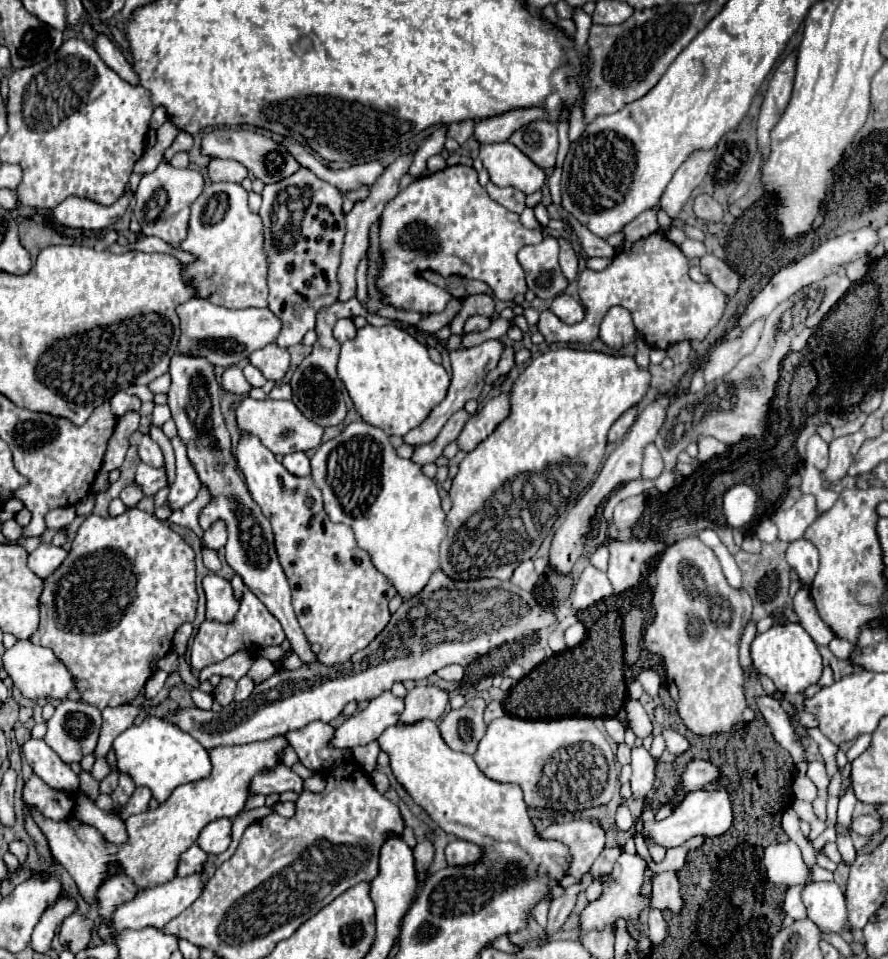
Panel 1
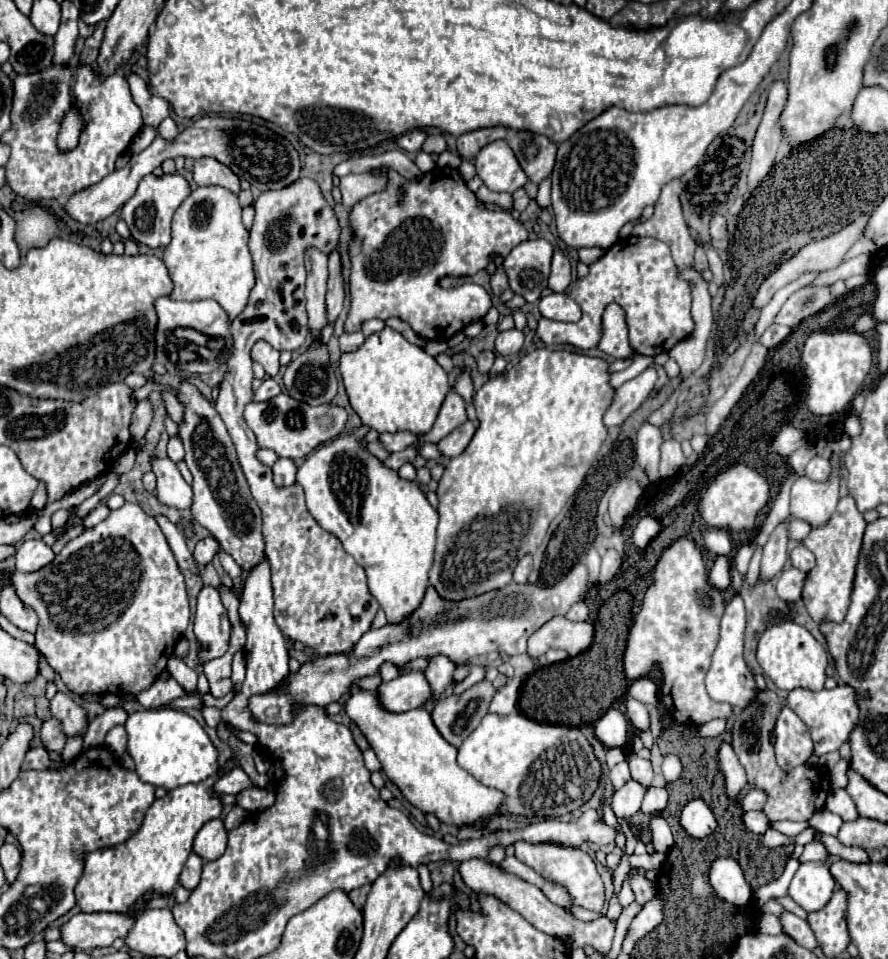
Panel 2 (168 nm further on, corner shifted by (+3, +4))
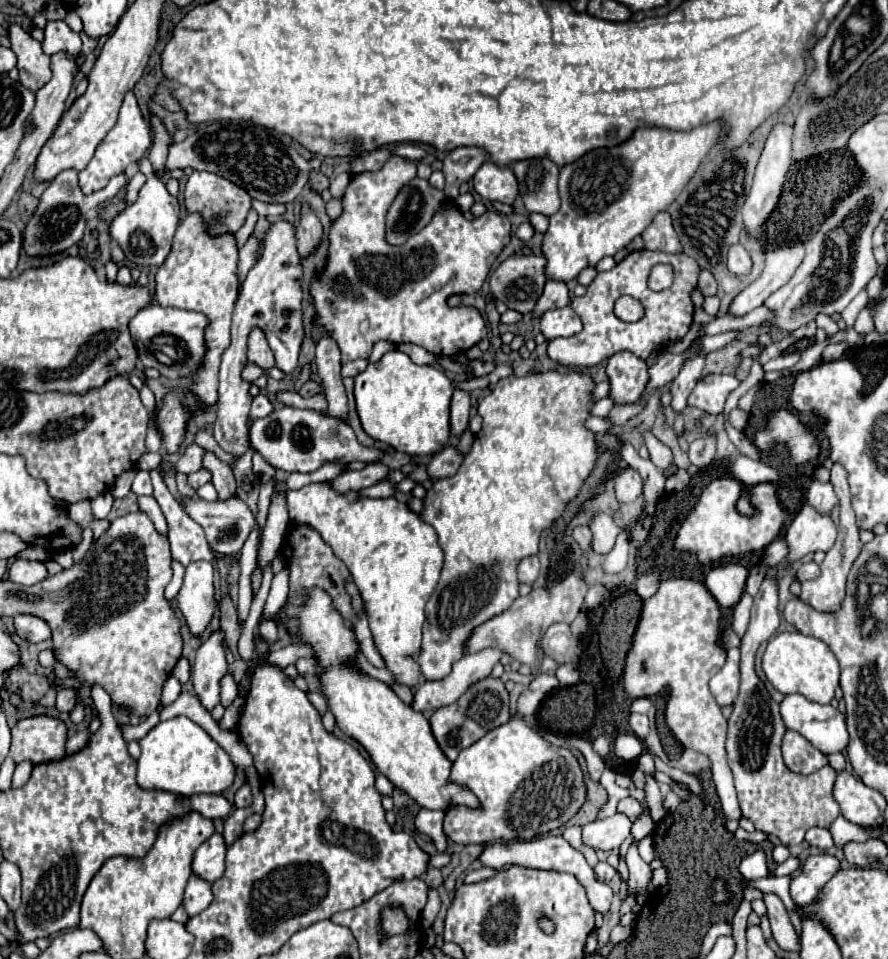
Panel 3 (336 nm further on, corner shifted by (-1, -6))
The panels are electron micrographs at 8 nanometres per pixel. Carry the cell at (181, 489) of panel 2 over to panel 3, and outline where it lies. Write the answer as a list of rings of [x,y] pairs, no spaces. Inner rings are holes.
[[[232,496],[232,500],[216,500],[216,502],[206,502],[206,500],[194,500],[194,498],[186,498],[184,500],[184,510],[186,514],[198,522],[204,528],[206,540],[210,544],[210,548],[216,554],[224,554],[224,556],[232,556],[238,554],[248,538],[248,534],[254,530],[254,514],[252,510],[246,506],[244,500],[240,500],[238,496]]]

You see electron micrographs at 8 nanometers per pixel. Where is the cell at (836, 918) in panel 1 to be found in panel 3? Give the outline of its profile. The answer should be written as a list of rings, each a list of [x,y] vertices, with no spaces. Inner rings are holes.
[[[830,854],[808,856],[802,864],[800,876],[790,882],[790,896],[798,906],[816,900],[818,890],[840,870],[840,860]]]

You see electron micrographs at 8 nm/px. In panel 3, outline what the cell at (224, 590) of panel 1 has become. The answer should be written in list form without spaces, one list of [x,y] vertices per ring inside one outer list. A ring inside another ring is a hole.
[[[214,632],[196,652],[196,662],[192,666],[192,684],[194,694],[200,698],[202,706],[212,712],[216,704],[220,704],[220,680],[228,672],[226,656],[224,656],[224,634]]]

